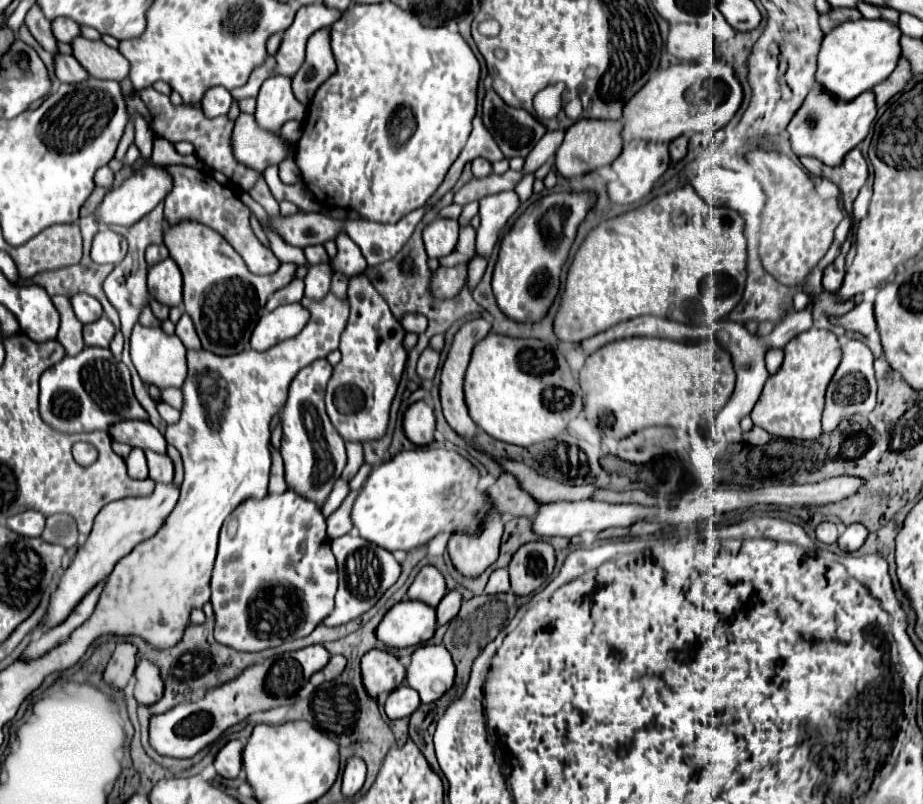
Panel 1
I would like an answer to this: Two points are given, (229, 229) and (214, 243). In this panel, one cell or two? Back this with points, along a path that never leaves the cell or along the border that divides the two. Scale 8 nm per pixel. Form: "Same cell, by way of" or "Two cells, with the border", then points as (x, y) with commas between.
Two cells, with the border (170, 226), (175, 226), (185, 221), (194, 221), (212, 228), (213, 231), (218, 232), (238, 252), (252, 274), (275, 274), (280, 269), (281, 263)

